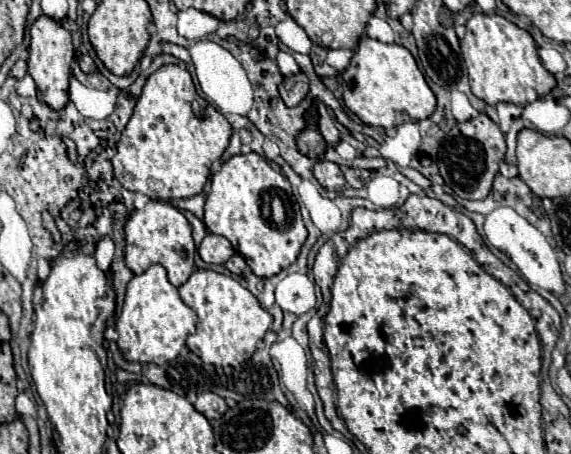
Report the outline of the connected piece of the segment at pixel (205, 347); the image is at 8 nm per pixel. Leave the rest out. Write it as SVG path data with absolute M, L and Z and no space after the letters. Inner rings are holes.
M195 270L189 280L179 286L179 296L199 316L197 332L187 338L187 348L207 364L237 366L245 362L257 350L257 342L273 322L271 314L261 308L243 284L213 270Z

